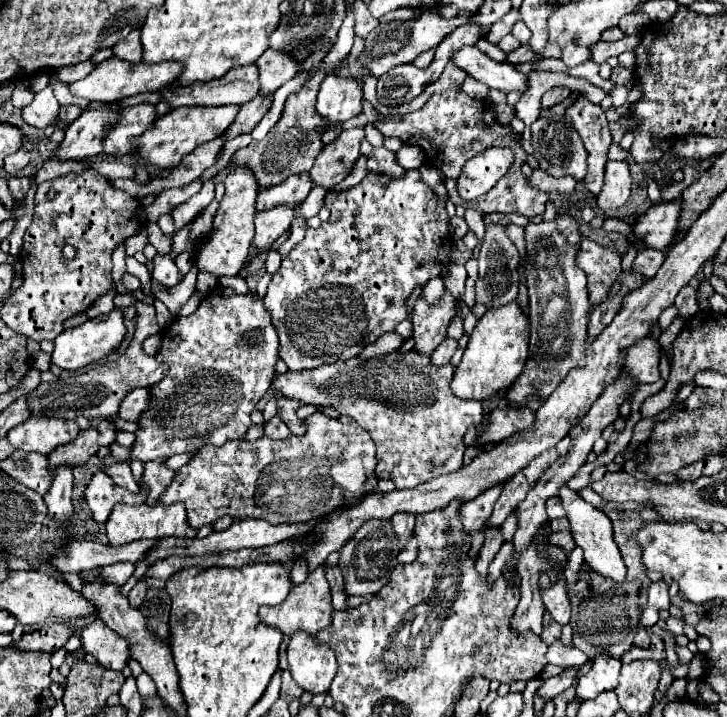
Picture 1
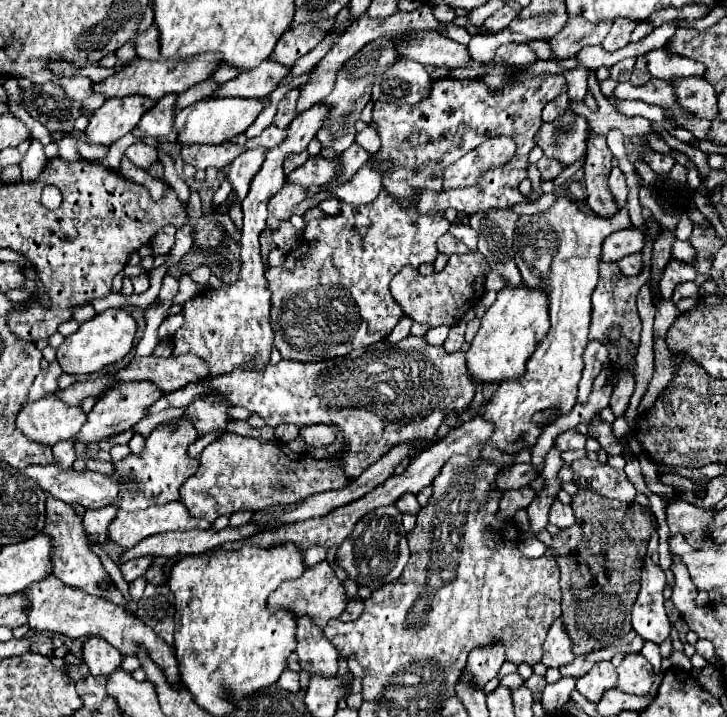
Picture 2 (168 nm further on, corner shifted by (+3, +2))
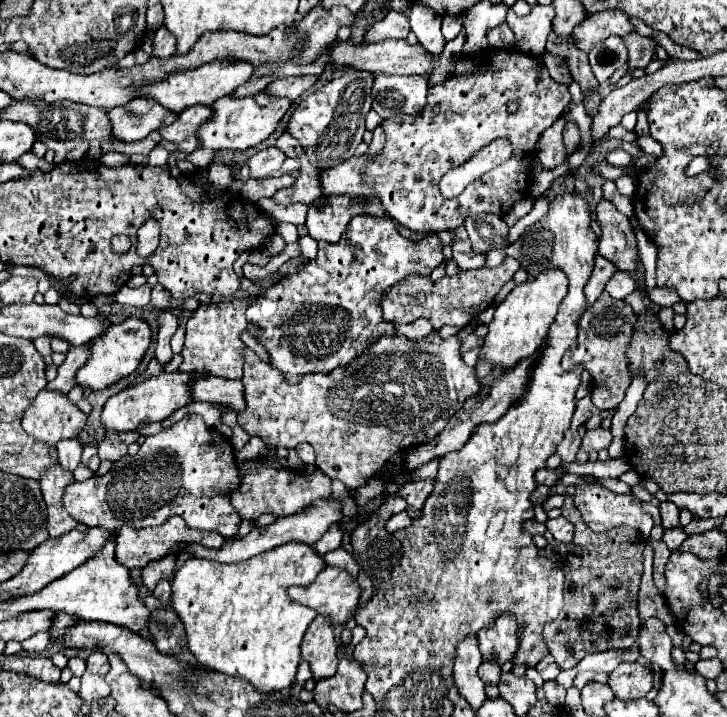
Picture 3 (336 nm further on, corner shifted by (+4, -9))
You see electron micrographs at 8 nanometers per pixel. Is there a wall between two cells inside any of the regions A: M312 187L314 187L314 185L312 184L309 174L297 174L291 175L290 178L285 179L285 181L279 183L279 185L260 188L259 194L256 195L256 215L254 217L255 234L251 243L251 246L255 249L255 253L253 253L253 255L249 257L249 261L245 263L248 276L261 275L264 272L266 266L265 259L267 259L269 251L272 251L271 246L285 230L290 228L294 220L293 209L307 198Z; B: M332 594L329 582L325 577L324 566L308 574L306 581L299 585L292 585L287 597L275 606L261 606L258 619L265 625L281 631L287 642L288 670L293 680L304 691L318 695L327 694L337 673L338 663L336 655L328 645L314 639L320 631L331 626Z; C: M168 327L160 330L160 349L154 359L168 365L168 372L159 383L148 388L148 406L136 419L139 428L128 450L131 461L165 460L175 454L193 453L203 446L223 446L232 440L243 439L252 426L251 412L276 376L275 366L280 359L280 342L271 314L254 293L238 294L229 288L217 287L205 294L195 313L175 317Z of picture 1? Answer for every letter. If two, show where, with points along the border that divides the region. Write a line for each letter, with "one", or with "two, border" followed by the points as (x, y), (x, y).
A: two, border (292, 209), (288, 206), (278, 205), (256, 212)
B: two, border (287, 638), (296, 631), (303, 631), (313, 638)
C: one

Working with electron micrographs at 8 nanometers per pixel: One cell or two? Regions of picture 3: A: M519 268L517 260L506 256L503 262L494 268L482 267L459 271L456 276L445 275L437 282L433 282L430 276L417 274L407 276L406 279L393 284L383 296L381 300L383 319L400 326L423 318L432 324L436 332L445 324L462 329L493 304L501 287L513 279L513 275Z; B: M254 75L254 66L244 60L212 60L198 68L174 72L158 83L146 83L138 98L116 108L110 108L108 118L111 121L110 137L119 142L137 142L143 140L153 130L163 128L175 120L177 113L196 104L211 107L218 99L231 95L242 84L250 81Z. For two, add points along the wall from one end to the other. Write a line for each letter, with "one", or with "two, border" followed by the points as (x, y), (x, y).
A: one
B: two, border (140, 96), (151, 97), (176, 113)

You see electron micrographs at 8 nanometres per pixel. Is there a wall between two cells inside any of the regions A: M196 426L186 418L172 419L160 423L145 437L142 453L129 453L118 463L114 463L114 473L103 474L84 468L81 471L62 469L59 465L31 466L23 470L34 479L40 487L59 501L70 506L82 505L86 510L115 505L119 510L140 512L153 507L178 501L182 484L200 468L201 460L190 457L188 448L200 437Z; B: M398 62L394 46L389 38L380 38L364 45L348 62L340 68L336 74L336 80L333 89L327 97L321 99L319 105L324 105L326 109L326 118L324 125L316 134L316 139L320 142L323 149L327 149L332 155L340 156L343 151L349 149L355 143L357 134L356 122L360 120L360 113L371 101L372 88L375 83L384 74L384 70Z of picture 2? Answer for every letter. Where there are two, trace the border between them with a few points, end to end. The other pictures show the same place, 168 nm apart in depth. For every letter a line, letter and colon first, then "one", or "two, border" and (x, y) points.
A: one
B: one

